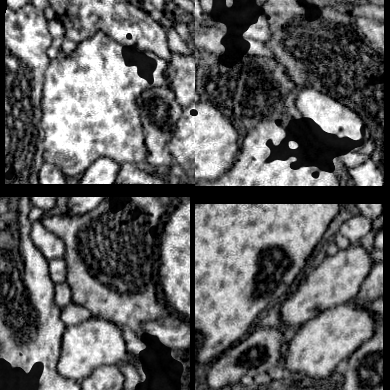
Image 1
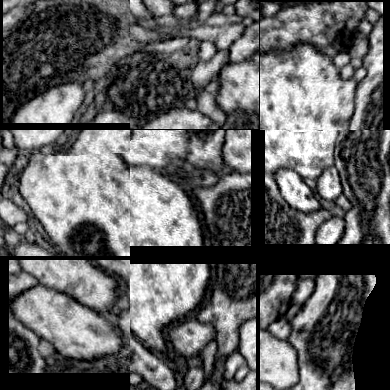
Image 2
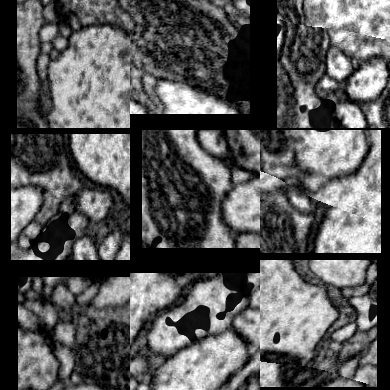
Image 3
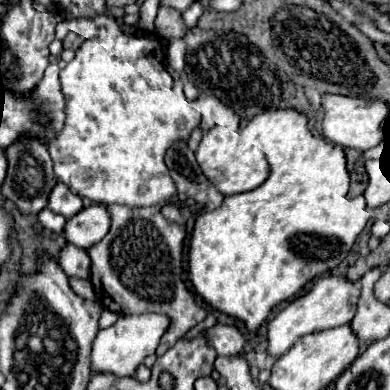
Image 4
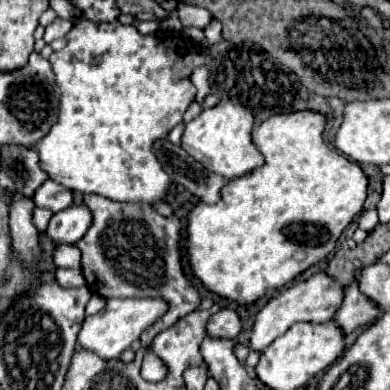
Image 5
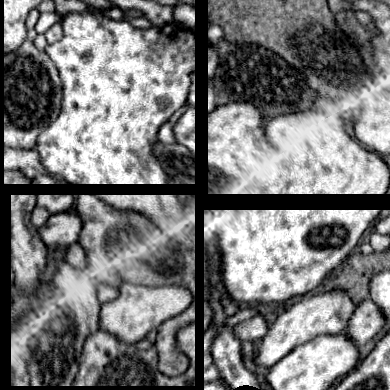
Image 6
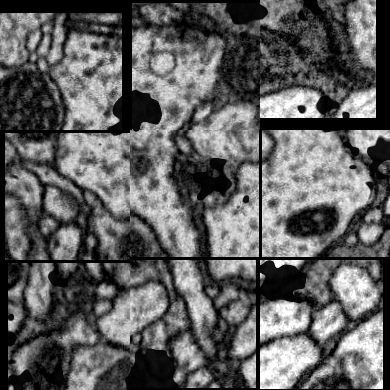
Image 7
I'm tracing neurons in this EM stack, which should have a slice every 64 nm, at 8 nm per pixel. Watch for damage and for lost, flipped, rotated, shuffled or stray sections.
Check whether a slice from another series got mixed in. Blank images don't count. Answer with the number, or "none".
none

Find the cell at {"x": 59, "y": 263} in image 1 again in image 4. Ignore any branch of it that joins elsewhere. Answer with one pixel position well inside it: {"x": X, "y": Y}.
{"x": 83, "y": 287}

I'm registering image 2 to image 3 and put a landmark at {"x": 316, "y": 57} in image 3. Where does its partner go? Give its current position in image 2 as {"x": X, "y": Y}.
{"x": 349, "y": 178}

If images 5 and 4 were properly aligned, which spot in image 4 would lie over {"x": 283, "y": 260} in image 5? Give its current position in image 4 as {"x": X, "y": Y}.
{"x": 290, "y": 269}

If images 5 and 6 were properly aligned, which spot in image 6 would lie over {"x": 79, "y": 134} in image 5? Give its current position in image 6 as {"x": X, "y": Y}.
{"x": 73, "y": 128}

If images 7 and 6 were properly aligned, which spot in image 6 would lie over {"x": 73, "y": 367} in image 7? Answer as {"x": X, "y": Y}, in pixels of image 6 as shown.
{"x": 82, "y": 351}

